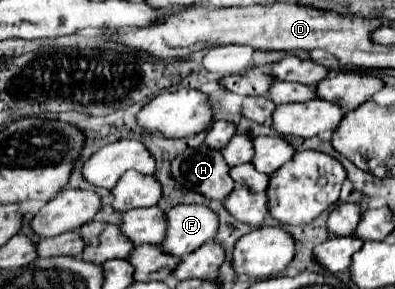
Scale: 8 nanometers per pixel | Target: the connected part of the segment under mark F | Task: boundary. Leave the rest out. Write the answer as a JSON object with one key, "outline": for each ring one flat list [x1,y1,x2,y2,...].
{"outline":[[181,204,167,212,167,240,163,242,163,250,173,256,187,256,205,242,213,240,219,226,219,216,205,204]]}

